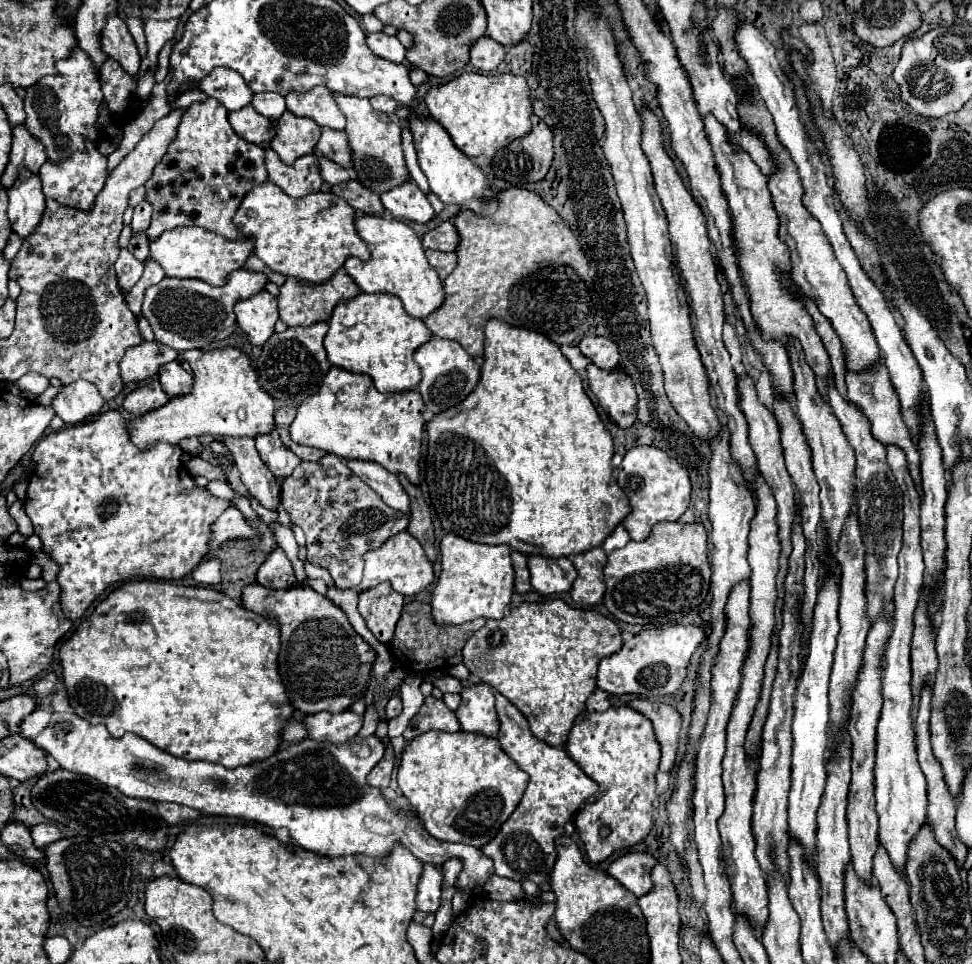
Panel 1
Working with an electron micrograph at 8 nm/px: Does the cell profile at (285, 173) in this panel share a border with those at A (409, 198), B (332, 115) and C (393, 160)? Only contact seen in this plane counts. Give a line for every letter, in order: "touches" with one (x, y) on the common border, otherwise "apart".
A: apart
B: apart
C: apart

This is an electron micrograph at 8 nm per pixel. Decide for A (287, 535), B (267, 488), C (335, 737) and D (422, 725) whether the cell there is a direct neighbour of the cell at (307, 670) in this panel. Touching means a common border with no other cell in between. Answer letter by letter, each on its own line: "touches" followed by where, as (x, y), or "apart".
A: touches (291, 564)
B: apart
C: touches (328, 711)
D: apart

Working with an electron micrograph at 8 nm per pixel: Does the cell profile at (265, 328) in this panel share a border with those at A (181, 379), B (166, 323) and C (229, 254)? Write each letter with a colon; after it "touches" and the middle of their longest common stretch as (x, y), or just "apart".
A: apart
B: touches (242, 299)
C: apart

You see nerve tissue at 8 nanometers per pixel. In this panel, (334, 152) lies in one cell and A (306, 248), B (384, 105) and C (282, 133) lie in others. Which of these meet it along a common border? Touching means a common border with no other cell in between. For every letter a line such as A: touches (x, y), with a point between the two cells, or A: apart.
A: apart
B: apart
C: touches (318, 141)

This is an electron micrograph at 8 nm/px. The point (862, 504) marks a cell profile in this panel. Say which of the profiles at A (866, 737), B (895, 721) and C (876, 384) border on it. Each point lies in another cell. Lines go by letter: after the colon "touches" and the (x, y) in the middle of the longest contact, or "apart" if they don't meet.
A: touches (881, 616)
B: touches (902, 529)
C: touches (868, 422)

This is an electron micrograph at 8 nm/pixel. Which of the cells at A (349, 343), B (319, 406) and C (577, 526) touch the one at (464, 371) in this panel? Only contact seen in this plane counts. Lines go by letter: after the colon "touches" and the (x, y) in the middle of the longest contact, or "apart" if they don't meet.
A: touches (417, 363)
B: touches (421, 397)
C: touches (466, 395)

